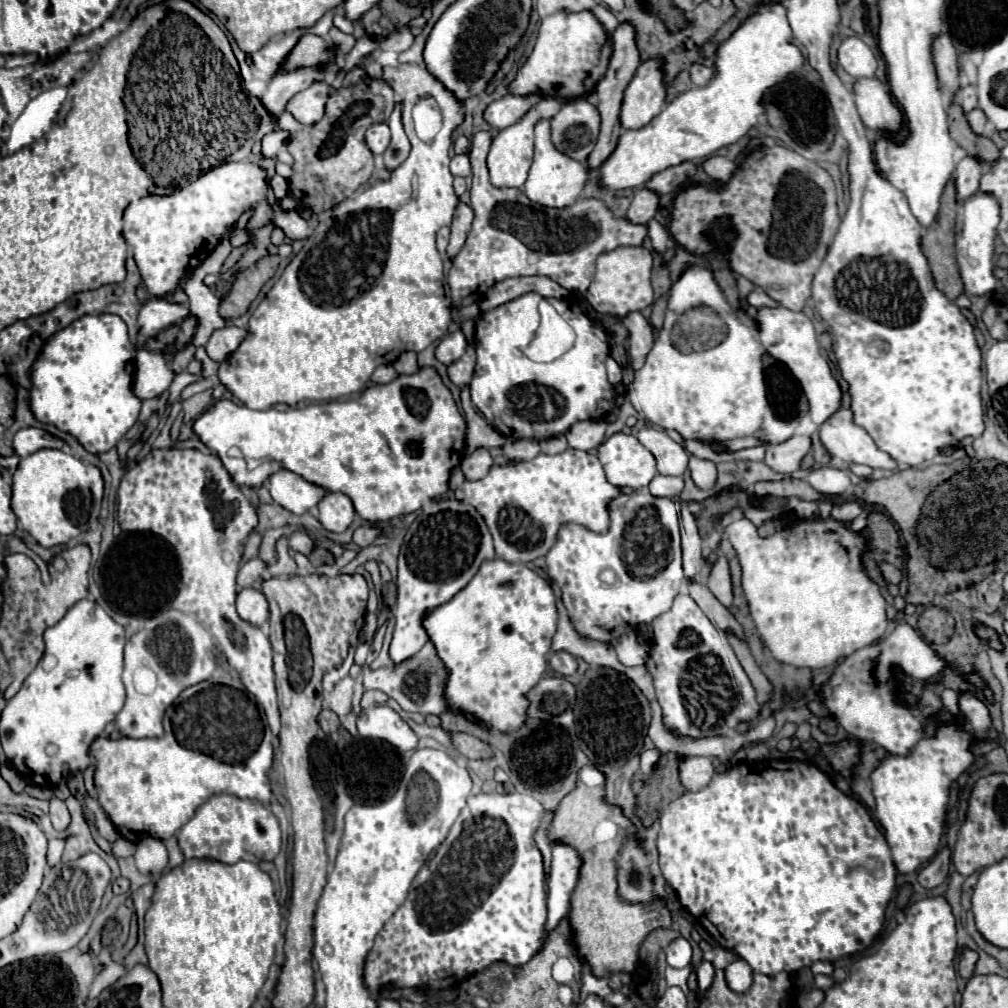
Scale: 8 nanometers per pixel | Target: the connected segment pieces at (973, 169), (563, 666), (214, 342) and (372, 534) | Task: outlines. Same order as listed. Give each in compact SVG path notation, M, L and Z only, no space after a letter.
M965 156L957 168L955 168L955 190L957 190L957 200L963 202L967 198L971 198L973 194L979 192L979 180L983 176L983 164L977 158Z
M551 652L549 666L561 676L571 676L577 672L577 658L569 652Z
M225 326L223 330L215 330L205 350L209 358L213 358L215 362L225 362L239 348L245 336L247 336L247 330L237 328L237 326Z
M362 526L354 531L352 542L361 548L364 548L371 545L378 535L378 528L374 526Z

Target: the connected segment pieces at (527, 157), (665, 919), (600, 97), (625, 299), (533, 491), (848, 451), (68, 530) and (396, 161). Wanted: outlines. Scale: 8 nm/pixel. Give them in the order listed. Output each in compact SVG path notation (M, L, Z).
M543 96L541 102L537 106L533 106L517 124L501 130L493 142L491 142L491 150L487 156L487 166L489 166L489 176L491 176L491 184L497 188L521 188L527 180L529 174L529 166L533 160L533 126L539 118L551 118L551 114L557 114L561 110L561 106L565 104L565 98L553 98L553 96Z
M583 782L569 792L555 810L549 838L563 838L579 850L583 858L583 870L579 886L571 896L571 926L579 956L593 968L595 976L607 976L613 972L635 972L639 968L639 946L647 934L655 928L671 928L673 916L663 898L649 902L625 902L617 888L617 858L623 842L637 834L635 824L623 814L623 810L605 800L605 788L587 788Z
M619 24L619 28L611 34L611 42L613 42L613 54L609 60L609 68L605 72L605 76L595 84L595 88L585 96L587 102L591 102L593 106L597 106L599 114L601 114L601 132L597 138L597 144L593 148L593 152L587 158L587 168L589 170L597 170L615 150L617 140L623 132L621 124L619 124L619 108L621 108L621 100L623 100L623 90L629 84L629 80L633 78L637 66L639 66L639 52L635 50L635 32L631 30L631 26L627 24Z
M619 246L611 252L603 252L597 258L595 278L585 294L587 302L599 314L613 314L619 318L627 316L629 312L651 306L653 304L651 266L653 266L653 256L645 246Z
M567 448L561 454L549 456L539 454L529 462L509 462L505 466L491 466L489 474L481 480L465 480L461 488L455 490L455 498L459 502L465 502L473 506L485 524L491 530L495 552L505 562L531 562L539 556L545 556L549 548L555 542L555 534L561 524L575 522L581 524L593 532L607 532L609 516L607 516L607 504L619 496L619 488L611 486L605 478L603 466L595 454Z
M849 408L837 410L823 426L821 426L821 442L829 450L833 458L841 458L843 462L867 464L871 468L887 468L895 470L897 460L887 452L879 450L873 438L855 424L853 412Z
M37 450L23 458L13 474L11 508L23 528L45 548L71 544L99 520L103 476L97 466L83 464L63 450Z
M395 104L395 110L387 120L387 126L391 128L391 144L383 154L383 162L385 162L385 168L395 170L409 156L409 150L411 150L411 142L401 124L401 104Z

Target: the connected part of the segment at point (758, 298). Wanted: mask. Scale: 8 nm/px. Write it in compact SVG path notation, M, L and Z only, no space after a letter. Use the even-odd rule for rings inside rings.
M759 288L749 294L747 302L749 302L751 306L755 306L755 308L777 308L777 306L779 306L779 302L775 302L765 290L759 290Z

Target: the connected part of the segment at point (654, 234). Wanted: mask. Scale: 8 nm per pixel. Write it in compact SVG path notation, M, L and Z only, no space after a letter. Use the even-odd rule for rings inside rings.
M651 218L651 220L647 222L647 232L649 232L649 238L651 238L653 248L655 248L657 252L663 252L663 250L667 248L667 240L669 240L667 230L665 230L655 218Z

